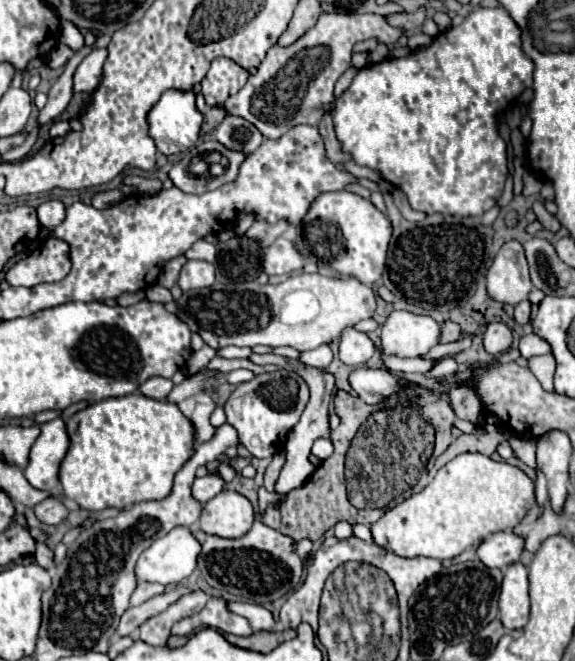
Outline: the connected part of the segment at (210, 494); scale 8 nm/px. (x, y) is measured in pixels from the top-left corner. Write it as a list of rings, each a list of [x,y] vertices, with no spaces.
[[[206,474],[202,478],[196,478],[194,480],[194,486],[192,486],[192,496],[206,504],[210,498],[214,498],[216,494],[220,494],[224,490],[224,480],[220,474]]]

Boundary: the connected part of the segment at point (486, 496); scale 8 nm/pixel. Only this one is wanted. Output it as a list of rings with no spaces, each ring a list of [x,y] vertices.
[[[468,452],[442,466],[422,492],[388,510],[370,530],[378,546],[398,556],[446,560],[456,558],[494,532],[512,530],[532,508],[536,508],[534,482],[520,468]]]

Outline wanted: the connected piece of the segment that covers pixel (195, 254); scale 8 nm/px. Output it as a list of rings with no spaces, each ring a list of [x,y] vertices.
[[[198,240],[198,242],[194,242],[194,246],[186,252],[186,258],[214,262],[214,258],[216,258],[216,246],[214,246],[212,242],[208,242],[208,240]]]

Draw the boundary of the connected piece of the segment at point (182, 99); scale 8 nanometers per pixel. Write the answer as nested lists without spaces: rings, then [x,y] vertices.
[[[166,90],[160,100],[152,106],[150,114],[146,116],[148,120],[148,134],[154,140],[156,148],[160,154],[180,154],[190,150],[198,136],[200,136],[200,126],[202,126],[202,114],[198,112],[194,104],[194,92],[192,90]]]

